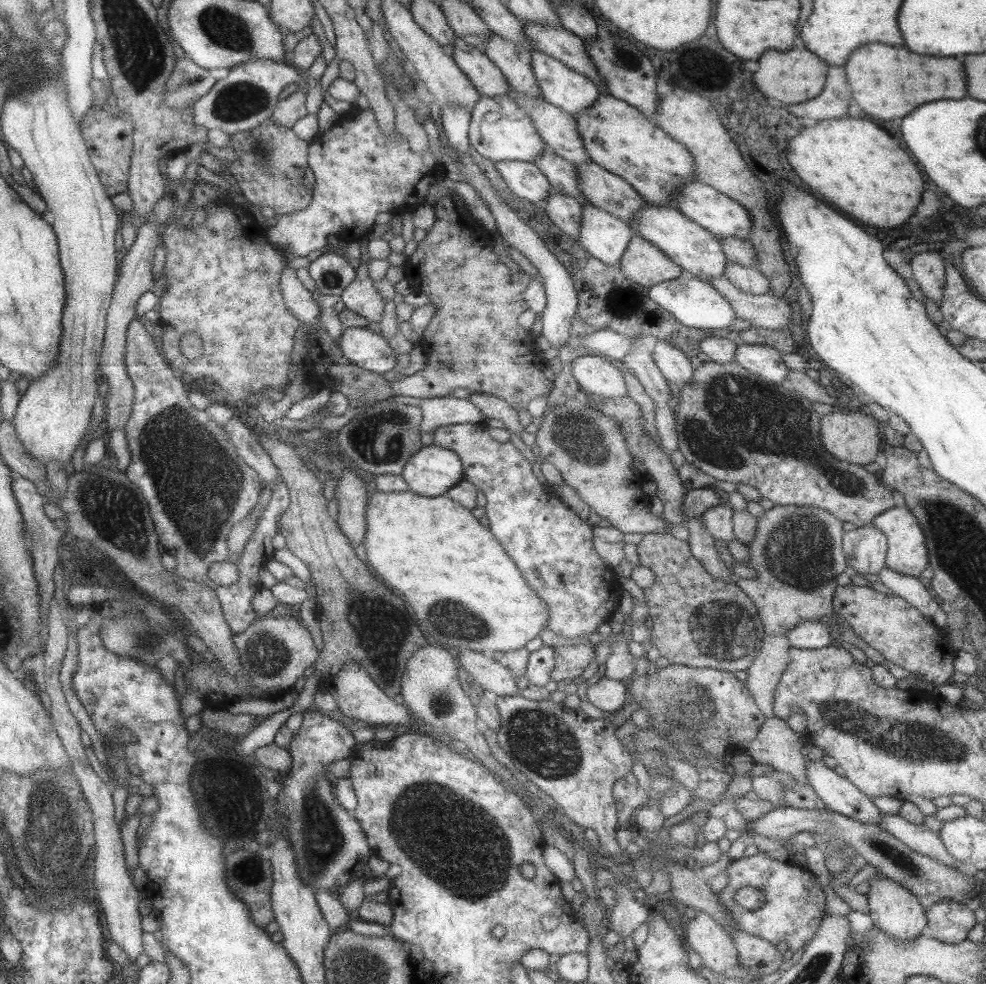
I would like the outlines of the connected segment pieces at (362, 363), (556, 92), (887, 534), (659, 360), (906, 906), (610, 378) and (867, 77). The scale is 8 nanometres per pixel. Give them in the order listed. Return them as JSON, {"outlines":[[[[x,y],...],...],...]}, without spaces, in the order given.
{"outlines":[[[[347,327],[337,343],[342,356],[363,370],[383,374],[395,369],[396,354],[374,327]]],[[[532,50],[530,56],[531,71],[533,71],[533,77],[537,79],[538,89],[545,102],[549,102],[549,104],[557,106],[563,112],[575,116],[577,112],[587,110],[597,100],[600,93],[597,86],[589,78],[585,78],[583,74],[569,70],[565,64],[561,64],[555,58],[551,58],[537,50]]],[[[901,502],[875,516],[869,525],[879,530],[883,537],[887,539],[885,567],[889,570],[907,576],[918,577],[923,573],[923,569],[929,566],[925,537],[921,533],[921,527],[917,525],[915,516],[911,515],[907,507]]],[[[657,339],[652,350],[652,359],[661,374],[679,388],[690,380],[693,368],[688,356],[674,344]]],[[[871,877],[867,882],[869,890],[866,893],[866,899],[869,916],[875,927],[900,941],[912,941],[916,936],[924,933],[926,918],[924,909],[919,905],[918,897],[911,894],[903,885],[886,877]]],[[[600,355],[575,357],[570,362],[570,371],[580,388],[591,396],[615,398],[626,395],[621,371]]],[[[865,44],[853,50],[845,64],[847,82],[853,94],[853,100],[863,108],[865,114],[881,118],[881,120],[893,120],[903,118],[909,114],[915,106],[923,102],[931,102],[925,94],[925,80],[929,88],[935,88],[935,98],[951,98],[959,100],[965,92],[965,74],[961,62],[955,58],[933,58],[933,56],[921,56],[913,54],[905,48],[891,48],[885,44]]]]}

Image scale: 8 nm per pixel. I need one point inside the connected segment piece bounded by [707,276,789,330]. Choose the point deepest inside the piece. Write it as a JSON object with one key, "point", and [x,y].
{"point":[768,310]}

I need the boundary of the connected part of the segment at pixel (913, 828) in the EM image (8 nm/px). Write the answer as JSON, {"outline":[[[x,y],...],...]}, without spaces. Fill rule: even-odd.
{"outline":[[[882,812],[877,825],[906,844],[911,850],[956,868],[957,861],[946,851],[939,835],[925,825],[910,823],[898,813],[887,814]]]}

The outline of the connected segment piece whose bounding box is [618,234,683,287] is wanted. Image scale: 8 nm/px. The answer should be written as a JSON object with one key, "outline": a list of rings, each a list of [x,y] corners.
{"outline":[[[634,234],[619,257],[618,268],[631,282],[646,287],[682,276],[683,272],[654,244]]]}

